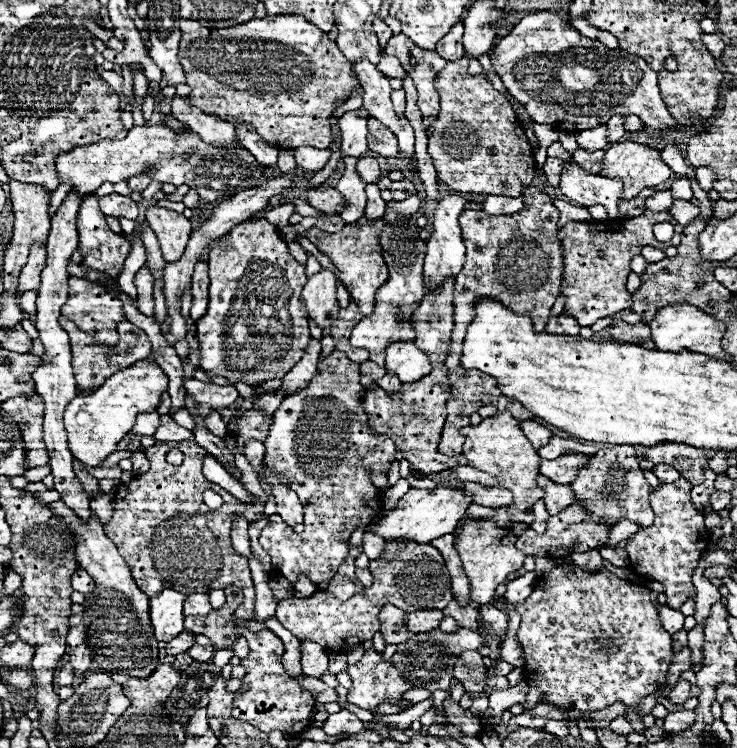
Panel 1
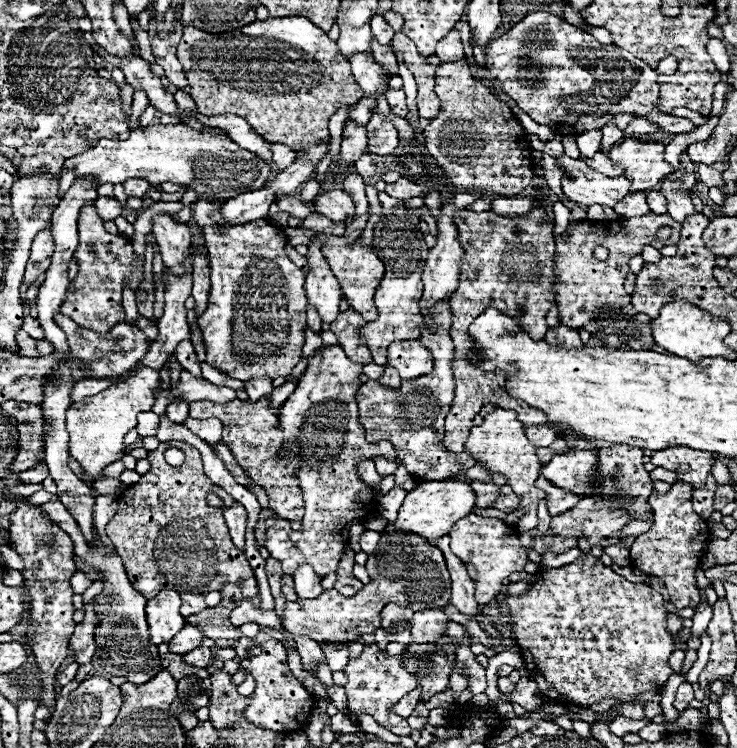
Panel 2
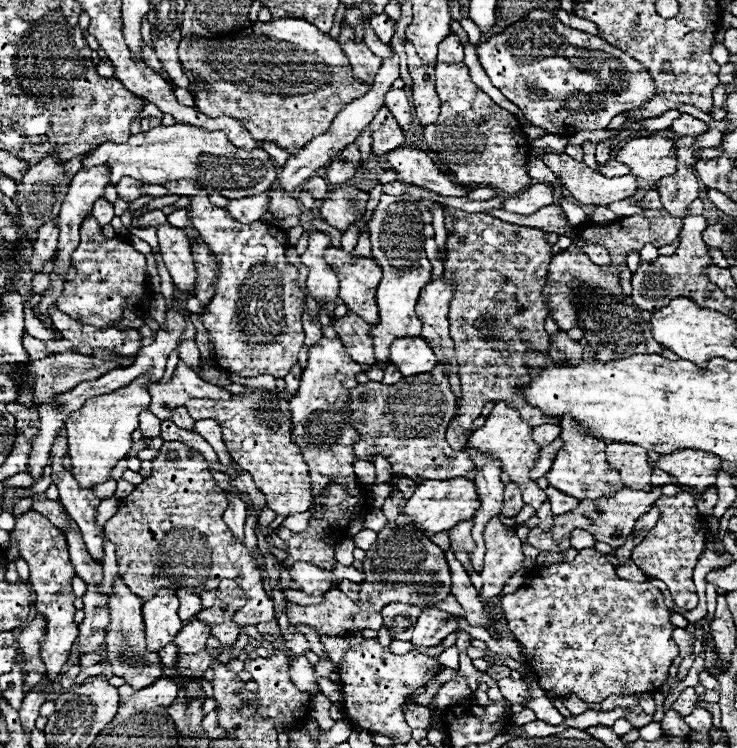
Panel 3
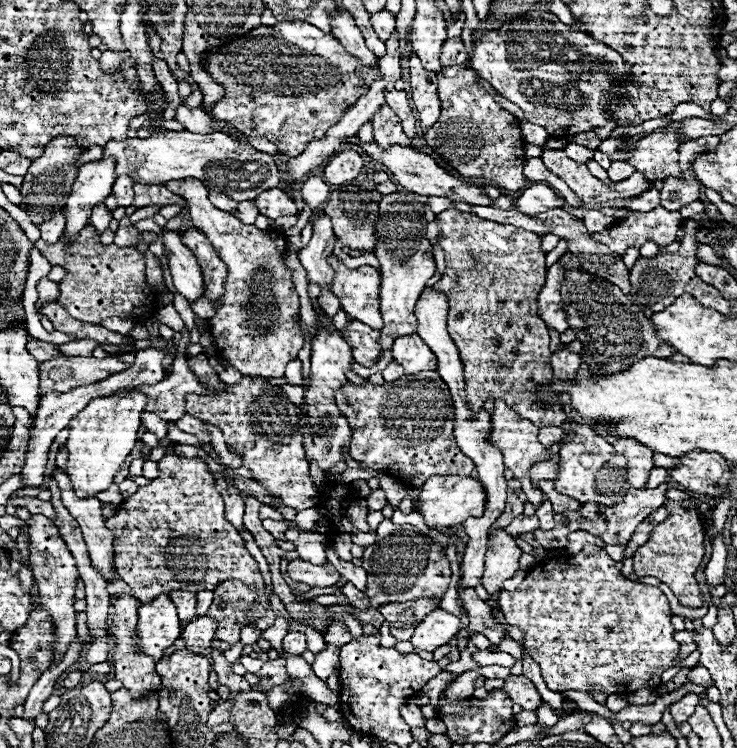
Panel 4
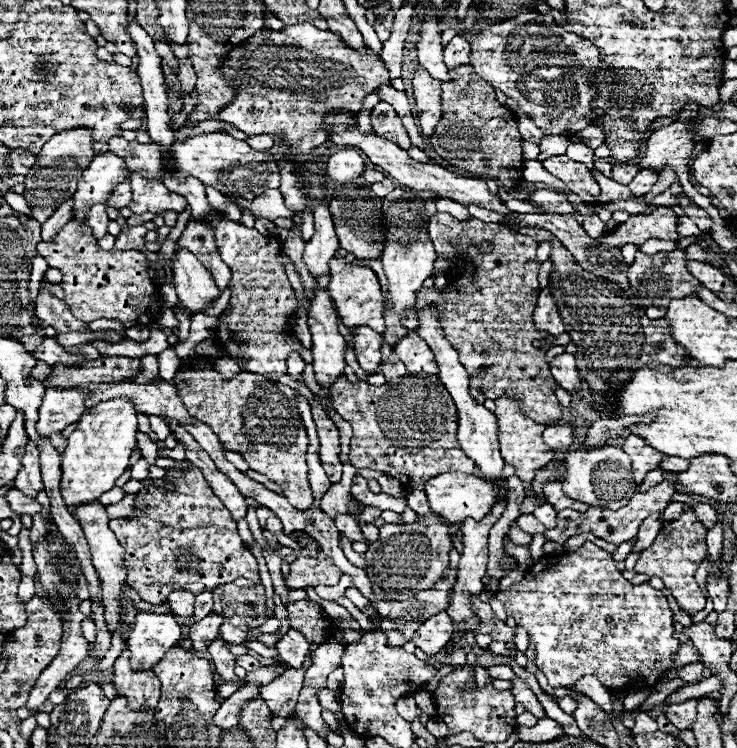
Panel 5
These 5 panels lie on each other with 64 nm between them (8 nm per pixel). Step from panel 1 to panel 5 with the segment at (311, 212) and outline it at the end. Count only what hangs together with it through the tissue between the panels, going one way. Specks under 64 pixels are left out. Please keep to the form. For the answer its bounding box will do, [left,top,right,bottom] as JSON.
[234,190,292,218]

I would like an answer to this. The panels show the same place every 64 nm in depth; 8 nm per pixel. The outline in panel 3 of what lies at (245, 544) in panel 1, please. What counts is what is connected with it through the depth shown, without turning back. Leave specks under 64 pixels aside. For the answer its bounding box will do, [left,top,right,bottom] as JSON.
[224,494,246,542]

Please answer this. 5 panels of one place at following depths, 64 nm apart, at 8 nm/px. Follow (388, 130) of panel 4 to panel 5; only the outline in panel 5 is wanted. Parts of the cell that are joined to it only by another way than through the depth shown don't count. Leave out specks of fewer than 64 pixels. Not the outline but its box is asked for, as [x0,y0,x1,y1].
[370,102,412,148]

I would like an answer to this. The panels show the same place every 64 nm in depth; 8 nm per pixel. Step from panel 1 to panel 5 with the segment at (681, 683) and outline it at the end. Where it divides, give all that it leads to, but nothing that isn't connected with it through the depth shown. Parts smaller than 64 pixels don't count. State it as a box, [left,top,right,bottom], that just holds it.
[664,698,698,730]

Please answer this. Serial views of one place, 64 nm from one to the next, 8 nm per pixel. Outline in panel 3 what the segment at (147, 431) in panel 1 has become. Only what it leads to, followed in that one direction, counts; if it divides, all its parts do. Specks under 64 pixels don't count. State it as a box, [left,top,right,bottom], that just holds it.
[138,410,162,438]

